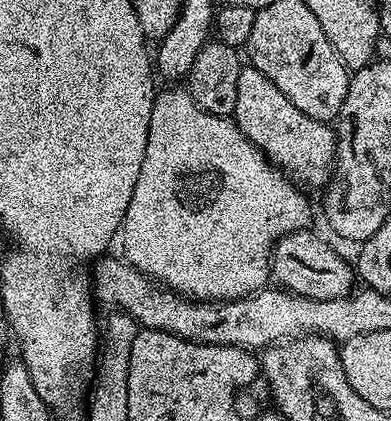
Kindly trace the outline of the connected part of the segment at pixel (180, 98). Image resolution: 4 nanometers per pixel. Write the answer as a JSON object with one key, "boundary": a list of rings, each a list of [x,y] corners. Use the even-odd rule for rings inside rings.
{"boundary":[[[160,89],[155,95],[155,103],[153,104],[153,112],[149,116],[149,140],[145,144],[145,161],[141,163],[141,176],[137,176],[137,188],[133,188],[133,200],[129,200],[129,208],[125,212],[125,220],[123,221],[123,229],[121,231],[121,242],[123,238],[122,257],[126,258],[132,266],[147,275],[148,278],[164,285],[169,290],[175,291],[177,294],[190,296],[201,302],[231,302],[235,298],[244,298],[250,294],[256,294],[257,291],[264,289],[268,285],[271,278],[271,252],[275,249],[275,245],[285,237],[286,234],[292,234],[298,230],[306,230],[312,225],[311,223],[311,202],[302,194],[304,191],[284,171],[274,166],[266,156],[260,152],[241,132],[241,128],[230,117],[221,114],[210,114],[202,110],[196,102],[191,98],[190,93],[186,89],[180,90],[163,90]]]}

